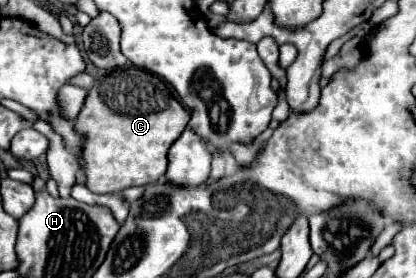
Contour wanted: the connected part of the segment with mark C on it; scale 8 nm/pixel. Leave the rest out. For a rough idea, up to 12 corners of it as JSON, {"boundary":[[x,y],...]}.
{"boundary":[[135,66],[101,76],[75,118],[85,186],[159,180],[189,112]]}

